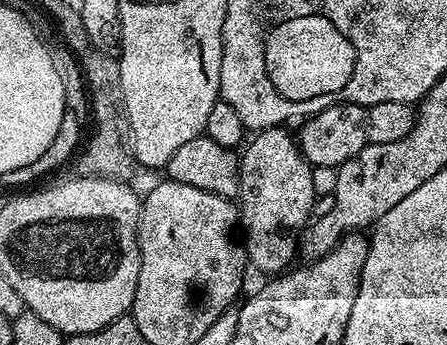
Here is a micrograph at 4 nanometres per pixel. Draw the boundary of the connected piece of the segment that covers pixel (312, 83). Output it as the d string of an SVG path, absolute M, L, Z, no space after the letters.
M306 17L306 19L298 19L282 25L270 37L268 55L262 55L262 43L260 43L260 57L262 57L262 71L266 75L266 81L270 83L278 99L282 99L288 105L318 103L318 111L320 111L320 99L336 97L342 91L346 91L348 85L352 83L352 49L344 41L338 25L324 17Z

